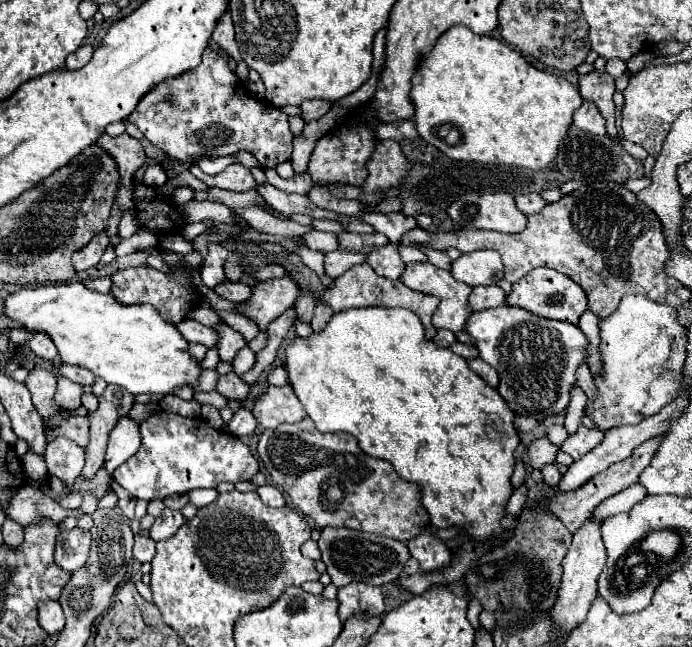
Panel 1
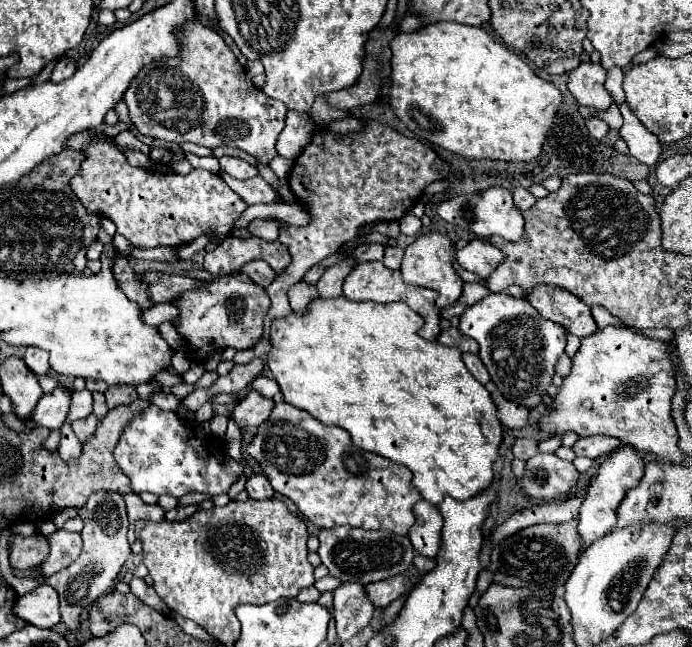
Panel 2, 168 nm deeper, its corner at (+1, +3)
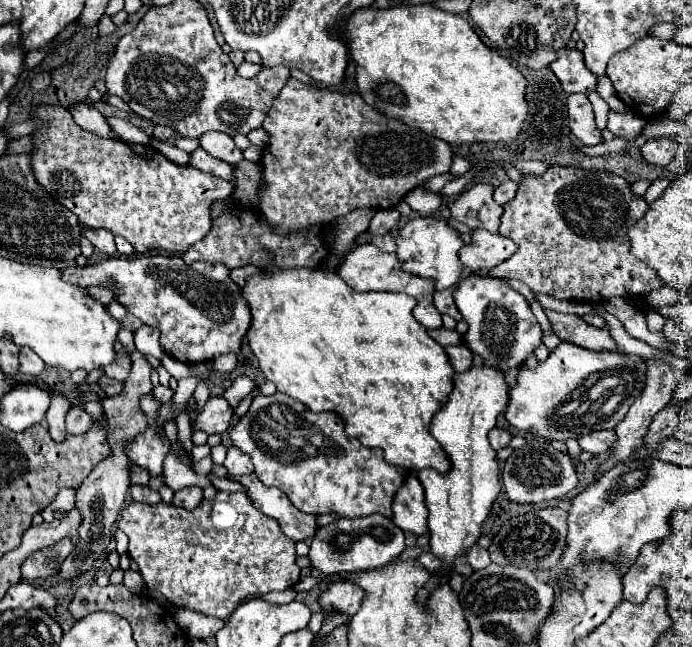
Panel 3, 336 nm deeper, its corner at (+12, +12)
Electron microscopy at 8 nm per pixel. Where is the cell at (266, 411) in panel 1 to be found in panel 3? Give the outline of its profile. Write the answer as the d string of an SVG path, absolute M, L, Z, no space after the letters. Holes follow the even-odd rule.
M214 396L206 402L204 410L200 412L194 430L206 430L208 434L226 432L230 428L230 420L234 416L234 408L224 396Z

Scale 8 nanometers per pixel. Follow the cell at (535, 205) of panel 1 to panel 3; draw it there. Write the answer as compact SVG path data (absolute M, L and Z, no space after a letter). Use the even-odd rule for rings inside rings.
M512 180L502 182L502 184L494 190L494 200L504 206L506 202L510 202L510 200L514 198L514 192L516 192L516 190L518 190L518 184L516 184L516 182L512 182Z

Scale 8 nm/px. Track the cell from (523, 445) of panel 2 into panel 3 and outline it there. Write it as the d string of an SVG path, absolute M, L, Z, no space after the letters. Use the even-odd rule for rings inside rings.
M494 428L494 430L490 430L490 436L488 438L490 438L490 446L494 450L500 450L500 448L504 448L504 446L510 444L512 434L508 430L504 430L504 428Z

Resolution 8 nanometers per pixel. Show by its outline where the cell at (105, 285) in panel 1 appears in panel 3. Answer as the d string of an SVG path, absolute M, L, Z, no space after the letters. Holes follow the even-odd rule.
M44 106L44 108L38 110L36 118L44 124L44 126L36 132L36 142L34 142L34 152L32 152L32 166L34 166L34 176L36 176L36 180L40 180L40 184L42 184L44 188L48 188L48 192L52 192L52 196L56 196L56 200L60 200L60 204L64 204L68 210L72 210L72 212L78 216L81 224L86 224L86 226L90 226L90 228L104 228L111 231L114 236L123 236L140 254L144 254L144 252L148 252L148 250L152 250L152 248L156 248L156 250L164 248L164 250L168 250L168 252L186 252L192 244L196 244L198 240L202 240L202 238L210 232L210 228L212 228L212 216L210 216L212 204L218 202L218 200L224 200L233 194L234 186L232 184L228 184L228 182L224 182L224 180L218 180L216 176L212 176L212 174L208 174L208 172L202 172L202 170L194 168L192 164L190 164L190 166L178 166L178 164L170 162L166 156L162 156L158 150L154 150L152 146L128 144L128 142L116 144L116 140L104 140L104 138L100 138L100 136L96 136L96 134L92 134L92 132L82 130L82 128L74 122L70 110L66 110L66 108Z

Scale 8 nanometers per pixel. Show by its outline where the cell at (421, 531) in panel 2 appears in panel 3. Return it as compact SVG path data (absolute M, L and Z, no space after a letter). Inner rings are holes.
M408 476L408 480L396 492L392 512L392 522L400 530L412 532L416 536L428 534L428 510L424 500L424 488L416 476Z

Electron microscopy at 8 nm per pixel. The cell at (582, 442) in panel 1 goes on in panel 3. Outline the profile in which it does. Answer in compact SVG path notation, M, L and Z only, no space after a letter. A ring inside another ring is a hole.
M601 430L590 432L586 436L580 436L578 438L578 444L582 450L590 452L590 454L602 454L602 452L608 452L612 442L616 440L616 433L614 430Z

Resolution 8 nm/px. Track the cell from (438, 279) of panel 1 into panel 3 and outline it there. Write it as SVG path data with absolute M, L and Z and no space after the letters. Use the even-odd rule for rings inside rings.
M432 216L414 218L400 230L396 244L398 244L396 256L398 256L398 262L404 272L434 280L436 290L446 290L446 288L458 284L458 280L464 272L464 266L458 260L458 250L464 246L464 242L458 238L458 232L454 228L450 228L446 222L436 220Z

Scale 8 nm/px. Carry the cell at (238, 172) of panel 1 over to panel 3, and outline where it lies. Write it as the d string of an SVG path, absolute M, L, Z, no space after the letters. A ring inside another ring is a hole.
M208 132L204 136L200 136L200 144L202 148L212 154L214 158L222 160L222 162L228 162L232 166L236 166L238 162L244 160L242 156L242 150L236 148L234 140L228 136L228 134L220 134L220 132Z

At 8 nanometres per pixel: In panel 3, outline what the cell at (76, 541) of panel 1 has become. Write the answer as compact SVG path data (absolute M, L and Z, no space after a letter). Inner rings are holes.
M64 538L60 542L56 542L54 546L36 552L34 556L30 556L24 564L22 564L22 578L30 580L30 578L50 578L60 570L60 564L64 562L64 558L72 552L74 544L72 540Z

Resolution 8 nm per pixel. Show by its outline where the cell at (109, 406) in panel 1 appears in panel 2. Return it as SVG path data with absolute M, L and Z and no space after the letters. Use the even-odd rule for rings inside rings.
M113 385L113 387L109 387L109 391L105 393L105 399L107 399L107 405L109 405L109 409L113 409L113 407L117 407L117 405L127 405L127 403L131 403L131 401L135 401L139 395L137 395L137 389L131 385L121 385L121 387L117 387L117 385Z

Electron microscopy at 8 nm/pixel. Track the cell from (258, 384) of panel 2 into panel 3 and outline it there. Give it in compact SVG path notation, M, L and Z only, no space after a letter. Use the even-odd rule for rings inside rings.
M238 376L238 378L234 380L234 384L224 392L224 396L226 396L228 402L236 408L238 402L240 402L244 396L248 396L254 388L256 388L256 384L254 384L248 376Z

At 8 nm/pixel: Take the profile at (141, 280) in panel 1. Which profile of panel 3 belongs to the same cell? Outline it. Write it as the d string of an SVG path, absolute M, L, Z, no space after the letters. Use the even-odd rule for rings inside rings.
M86 230L84 236L104 254L108 256L116 256L116 244L114 244L114 236L108 230Z

